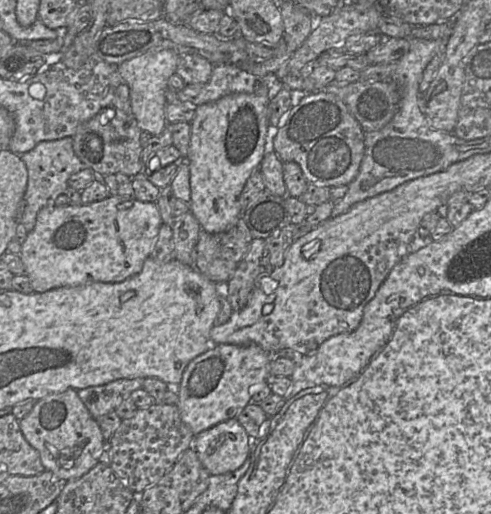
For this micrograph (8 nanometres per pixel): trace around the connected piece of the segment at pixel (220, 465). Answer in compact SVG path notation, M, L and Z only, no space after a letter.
M231 418L200 432L193 448L210 475L240 468L250 455L251 438L237 418Z

